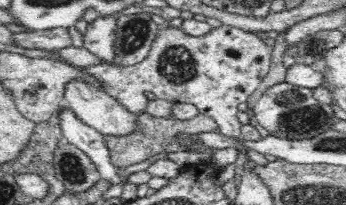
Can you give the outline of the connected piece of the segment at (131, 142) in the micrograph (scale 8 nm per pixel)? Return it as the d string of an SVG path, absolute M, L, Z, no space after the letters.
M145 112L136 116L136 129L132 133L123 136L104 135L103 137L109 147L112 164L117 169L124 170L128 166L139 164L157 154L169 151L175 145L175 138L179 136L192 137L200 132L211 132L215 128L218 128L217 123L210 116L201 113L187 120L175 120L151 116Z

